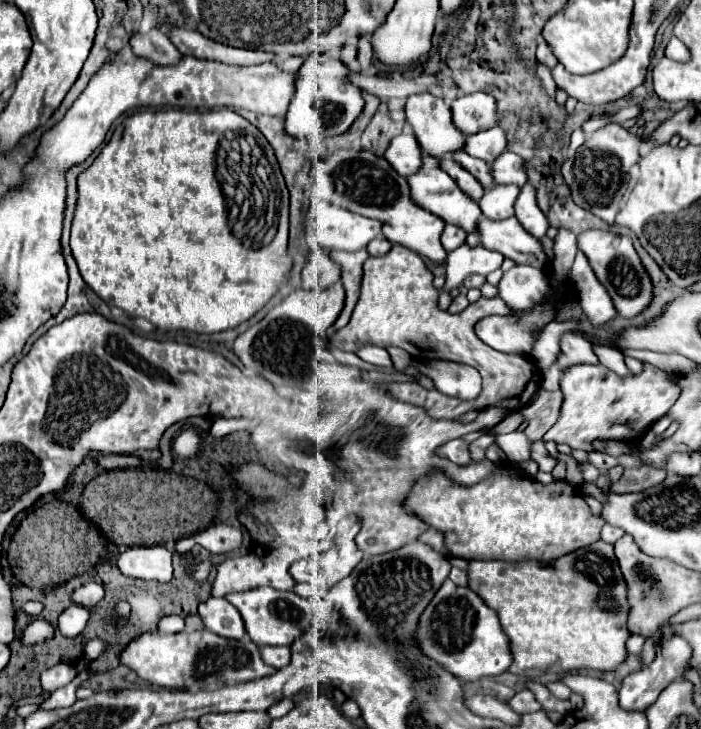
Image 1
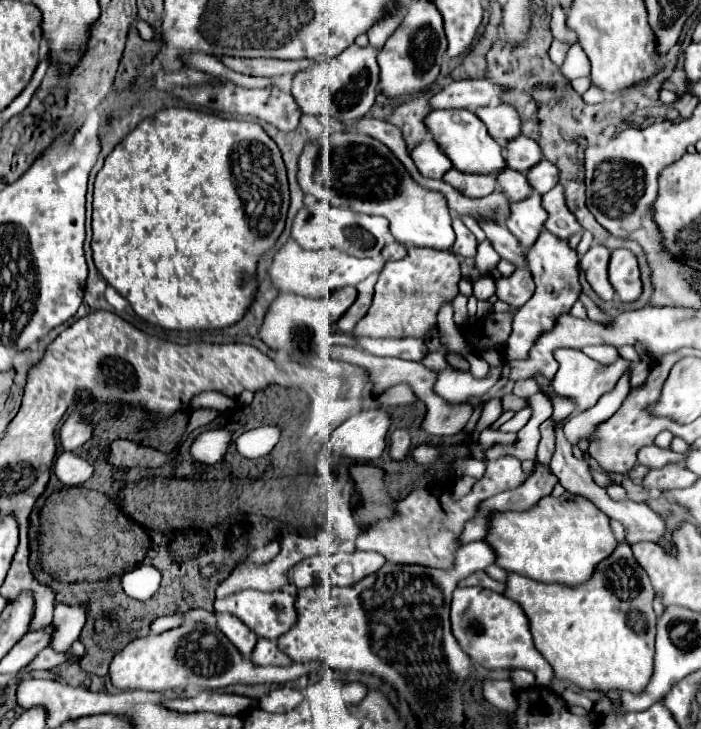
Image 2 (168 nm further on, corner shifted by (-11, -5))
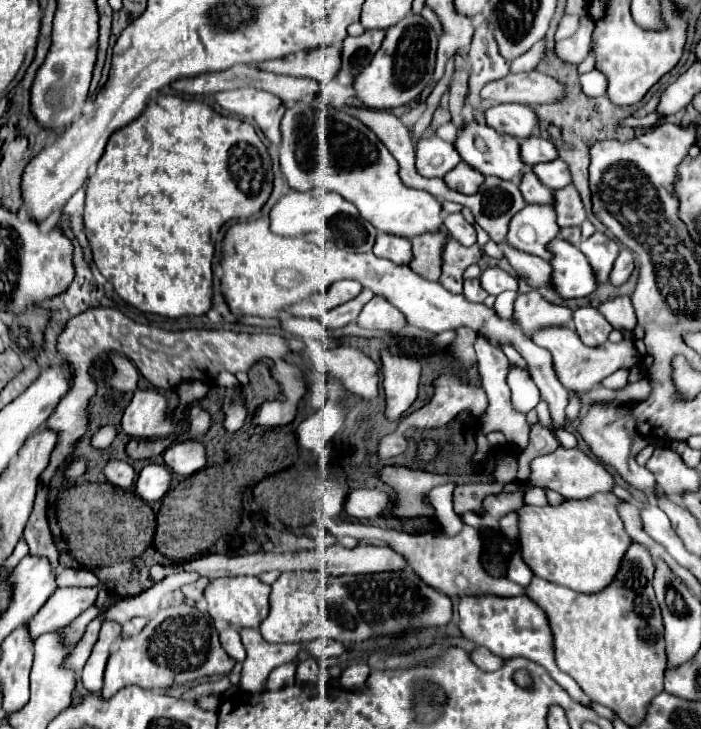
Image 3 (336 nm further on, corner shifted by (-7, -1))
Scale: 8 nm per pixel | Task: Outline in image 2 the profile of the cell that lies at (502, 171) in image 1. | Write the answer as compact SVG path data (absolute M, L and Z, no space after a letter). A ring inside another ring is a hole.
M546 159L536 163L536 167L530 167L526 175L528 175L528 183L532 183L532 189L538 191L540 195L550 191L558 183L558 169Z

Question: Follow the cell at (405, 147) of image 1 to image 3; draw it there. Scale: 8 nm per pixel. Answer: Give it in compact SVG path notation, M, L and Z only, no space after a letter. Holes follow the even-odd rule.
M428 137L416 143L416 169L424 177L444 177L458 163L460 155L456 147L440 137Z

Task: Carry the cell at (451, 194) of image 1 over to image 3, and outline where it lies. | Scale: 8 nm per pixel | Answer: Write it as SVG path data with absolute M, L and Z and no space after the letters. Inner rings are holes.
M502 245L502 251L506 255L506 259L510 261L510 265L514 267L514 271L518 273L520 279L524 279L530 287L540 289L540 287L552 287L552 265L536 255L528 255L522 253L510 245Z

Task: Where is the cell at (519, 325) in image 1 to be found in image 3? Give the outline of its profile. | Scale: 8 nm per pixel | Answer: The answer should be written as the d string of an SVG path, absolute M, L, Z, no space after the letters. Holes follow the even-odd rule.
M558 237L548 245L548 249L554 253L550 261L554 269L552 285L560 297L588 297L598 289L596 275L578 247Z

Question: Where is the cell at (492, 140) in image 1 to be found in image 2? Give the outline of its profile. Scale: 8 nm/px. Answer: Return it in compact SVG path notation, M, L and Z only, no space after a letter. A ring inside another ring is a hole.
M518 135L516 139L510 139L504 145L504 161L506 161L506 167L512 167L514 171L526 173L540 159L542 159L540 147L530 137Z

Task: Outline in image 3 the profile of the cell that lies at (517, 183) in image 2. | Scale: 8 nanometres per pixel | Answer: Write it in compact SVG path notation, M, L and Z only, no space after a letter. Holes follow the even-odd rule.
M528 169L522 175L520 181L520 191L528 203L538 203L538 205L554 205L554 191L548 189L546 185L540 183L540 179L534 175L532 169Z

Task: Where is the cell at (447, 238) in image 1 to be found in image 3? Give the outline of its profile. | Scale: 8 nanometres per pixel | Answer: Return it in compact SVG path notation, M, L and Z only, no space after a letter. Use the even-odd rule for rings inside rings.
M452 213L444 217L444 227L450 231L450 235L454 239L458 239L462 245L470 247L472 243L476 243L476 231L474 227L464 219L462 213Z

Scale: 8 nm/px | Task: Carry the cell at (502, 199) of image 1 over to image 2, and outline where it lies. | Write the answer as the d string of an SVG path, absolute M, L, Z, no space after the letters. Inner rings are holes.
M532 191L528 199L512 203L512 211L506 219L508 231L520 241L522 247L530 247L536 241L538 233L544 229L544 221L548 215L540 205L540 197L540 193Z

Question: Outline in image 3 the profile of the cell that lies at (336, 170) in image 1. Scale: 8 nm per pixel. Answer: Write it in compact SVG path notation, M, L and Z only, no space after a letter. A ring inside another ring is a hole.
M320 95L286 105L280 133L280 169L294 191L310 191L314 187L334 191L354 203L360 215L384 233L412 239L422 233L440 231L440 203L428 191L404 187L398 177L398 163L384 143L342 107L322 103Z

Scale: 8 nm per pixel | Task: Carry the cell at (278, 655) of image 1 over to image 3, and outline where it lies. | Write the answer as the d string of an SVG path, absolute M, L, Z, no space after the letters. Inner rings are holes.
M244 627L244 629L238 629L238 633L248 653L246 661L242 663L240 687L250 693L264 691L270 671L282 663L296 659L298 653L304 649L304 645L300 643L268 643L258 633L258 629Z

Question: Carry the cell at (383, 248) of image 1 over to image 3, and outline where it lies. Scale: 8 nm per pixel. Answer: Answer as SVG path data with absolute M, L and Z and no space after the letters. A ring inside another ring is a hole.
M380 233L376 237L374 255L398 265L408 265L412 261L412 243L410 239L400 239L398 235Z

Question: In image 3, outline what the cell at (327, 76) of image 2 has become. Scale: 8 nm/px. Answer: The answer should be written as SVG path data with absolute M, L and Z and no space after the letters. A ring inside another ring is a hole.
M366 31L360 37L346 37L342 45L342 67L336 77L338 83L352 87L356 73L360 73L380 49L386 31Z

